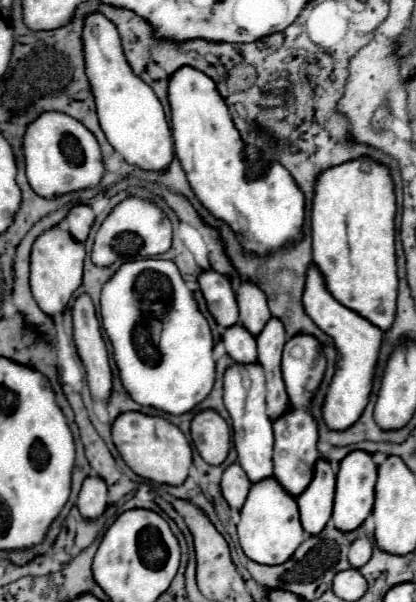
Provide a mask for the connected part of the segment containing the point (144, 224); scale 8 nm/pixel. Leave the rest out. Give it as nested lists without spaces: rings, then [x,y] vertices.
[[[128,196],[120,204],[116,204],[116,208],[100,224],[92,246],[92,262],[98,266],[108,266],[112,262],[150,258],[166,252],[170,244],[172,244],[172,224],[168,216],[154,202],[138,196]]]

